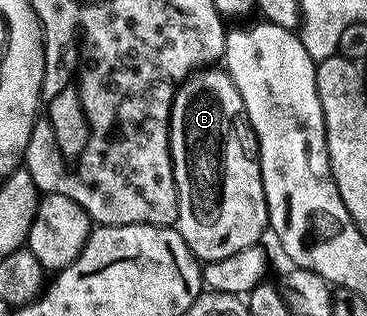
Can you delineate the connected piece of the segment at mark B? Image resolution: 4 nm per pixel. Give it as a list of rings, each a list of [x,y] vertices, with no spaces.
[[[207,65],[202,69],[191,71],[187,78],[176,86],[175,99],[171,102],[171,164],[175,174],[175,191],[179,194],[177,229],[196,259],[200,261],[233,257],[233,253],[241,253],[241,249],[256,246],[260,242],[259,238],[262,237],[263,230],[266,232],[269,227],[265,189],[259,168],[259,141],[255,137],[254,129],[251,128],[251,122],[247,116],[245,105],[241,101],[241,93],[237,89],[237,85],[231,80],[226,70],[219,68],[218,71],[216,67],[215,65]]]

